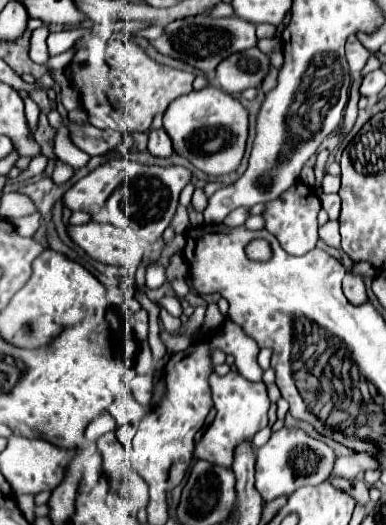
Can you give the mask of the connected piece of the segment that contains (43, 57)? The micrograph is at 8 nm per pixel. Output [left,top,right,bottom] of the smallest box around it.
[30,28,48,64]

